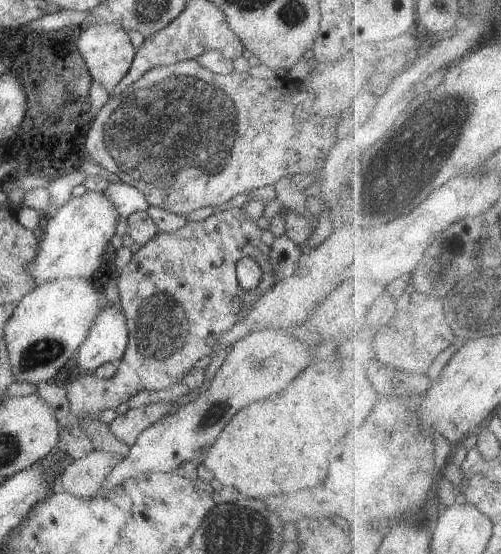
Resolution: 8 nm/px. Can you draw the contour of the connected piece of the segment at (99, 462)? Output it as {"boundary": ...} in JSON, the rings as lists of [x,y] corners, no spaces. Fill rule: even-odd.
{"boundary":[[[94,451],[79,460],[72,459],[59,477],[61,492],[77,498],[93,498],[101,490],[103,480],[123,457],[107,452]]]}

